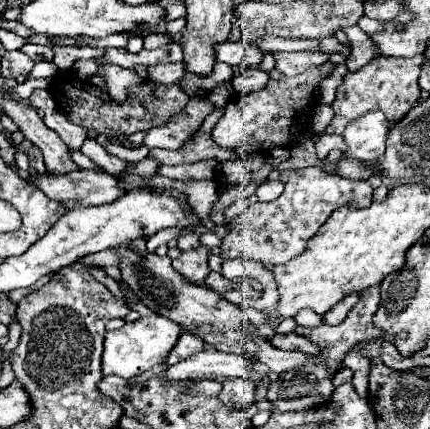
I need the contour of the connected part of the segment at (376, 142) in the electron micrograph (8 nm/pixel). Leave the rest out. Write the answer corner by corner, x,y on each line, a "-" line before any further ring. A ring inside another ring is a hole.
369,111
361,117
347,123
343,131
345,139
345,157
359,163
371,165
385,155
385,141
389,135
391,123
383,111

